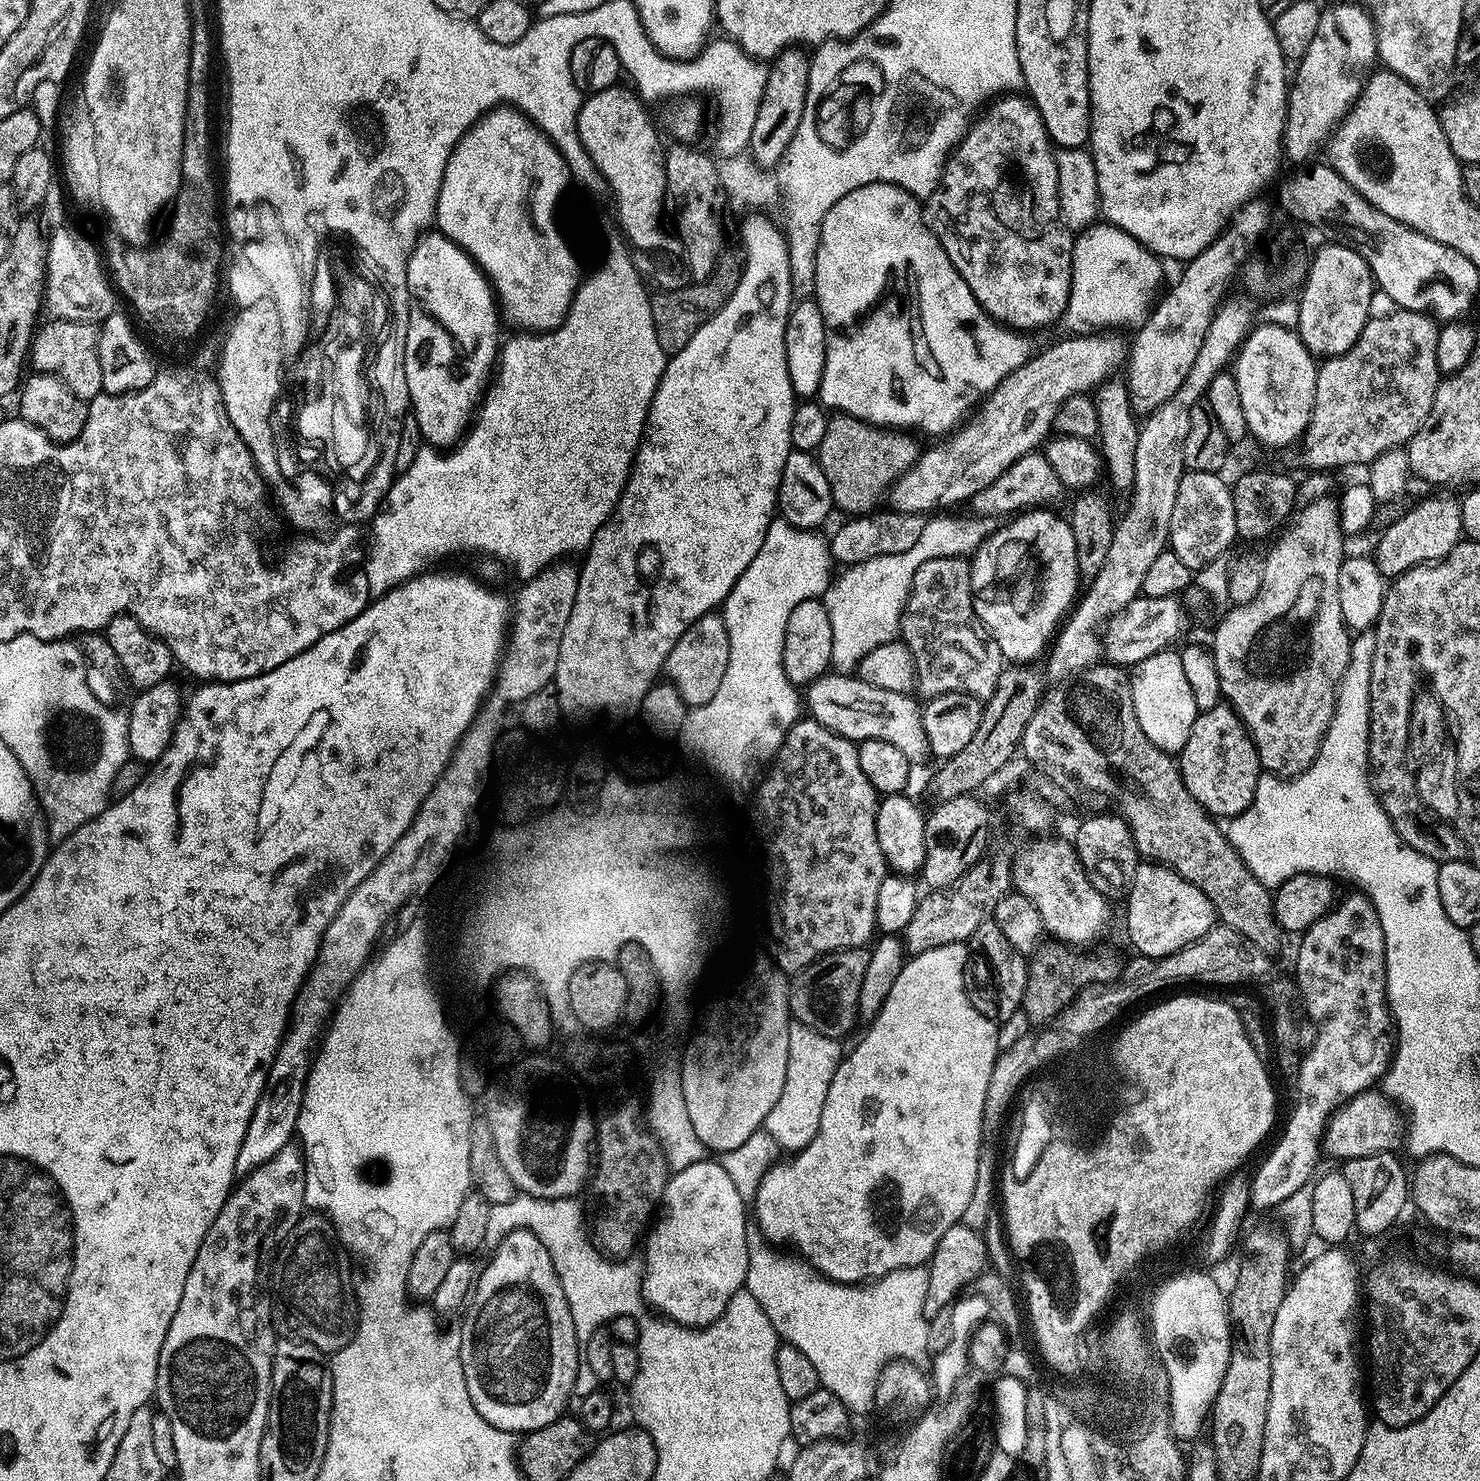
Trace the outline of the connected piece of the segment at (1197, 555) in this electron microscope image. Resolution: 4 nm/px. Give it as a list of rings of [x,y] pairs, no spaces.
[[[1185,471],[1184,477],[1178,482],[1178,498],[1174,498],[1174,514],[1170,518],[1170,530],[1168,531],[1168,542],[1170,551],[1178,554],[1178,558],[1182,558],[1182,562],[1186,562],[1186,566],[1192,569],[1204,568],[1211,560],[1219,560],[1225,555],[1224,551],[1231,546],[1232,543],[1237,543],[1238,537],[1236,534],[1236,523],[1234,522],[1234,502],[1232,501],[1232,490],[1229,481],[1223,480],[1223,475],[1214,472],[1189,472]]]

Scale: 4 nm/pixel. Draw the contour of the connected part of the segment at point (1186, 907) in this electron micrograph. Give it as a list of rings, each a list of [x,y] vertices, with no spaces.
[[[1140,862],[1135,865],[1130,876],[1128,896],[1128,936],[1132,939],[1135,951],[1141,956],[1148,956],[1151,960],[1160,960],[1164,956],[1174,954],[1182,950],[1186,945],[1193,944],[1198,938],[1202,938],[1212,928],[1217,927],[1218,917],[1210,898],[1198,890],[1186,878],[1182,878],[1172,868],[1159,862]]]

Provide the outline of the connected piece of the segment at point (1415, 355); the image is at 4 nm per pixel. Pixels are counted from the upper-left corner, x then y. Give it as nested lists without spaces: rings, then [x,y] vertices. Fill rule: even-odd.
[[[1397,310],[1386,314],[1386,318],[1370,318],[1350,350],[1341,356],[1327,357],[1317,367],[1312,417],[1302,437],[1304,460],[1309,469],[1333,470],[1348,468],[1351,464],[1367,466],[1378,454],[1407,445],[1422,422],[1426,422],[1436,387],[1442,379],[1438,366],[1439,333],[1437,321],[1429,313]]]

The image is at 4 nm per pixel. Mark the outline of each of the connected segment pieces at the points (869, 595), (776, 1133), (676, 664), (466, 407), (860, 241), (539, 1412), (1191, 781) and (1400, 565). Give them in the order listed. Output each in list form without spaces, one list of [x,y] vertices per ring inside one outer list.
[[[999,515],[977,516],[936,516],[925,523],[922,534],[910,550],[902,554],[886,554],[870,558],[866,562],[849,564],[844,572],[828,585],[822,599],[830,614],[832,627],[831,667],[837,673],[848,674],[859,669],[860,663],[878,646],[897,639],[901,635],[900,621],[904,618],[904,608],[908,605],[908,595],[914,582],[918,566],[934,558],[947,556],[971,557],[985,538],[1001,527]]]
[[[789,1023],[786,1086],[782,1086],[778,1102],[774,1102],[774,1110],[766,1114],[763,1127],[763,1131],[768,1132],[785,1153],[799,1152],[818,1134],[822,1106],[826,1106],[826,1094],[830,1091],[830,1082],[834,1082],[834,1070],[838,1070],[842,1059],[840,1046],[840,1040],[818,1034],[818,1030],[810,1030],[810,1026]]]
[[[709,614],[695,620],[682,634],[682,638],[674,642],[674,650],[670,650],[663,671],[667,683],[675,686],[688,705],[695,706],[714,698],[722,682],[722,674],[726,674],[726,662],[730,662],[730,638],[723,615]]]
[[[438,230],[420,237],[408,259],[406,278],[408,329],[402,379],[408,387],[410,412],[418,418],[421,437],[444,450],[467,433],[489,387],[501,339],[496,325],[498,301],[476,261]]]
[[[886,182],[867,184],[838,198],[838,202],[830,206],[826,218],[820,222],[820,245],[816,251],[814,283],[816,286],[814,299],[822,310],[826,326],[826,366],[822,370],[819,403],[825,409],[839,410],[860,420],[867,420],[870,424],[877,426],[913,424],[924,432],[951,433],[969,415],[973,406],[979,405],[984,397],[995,390],[1011,372],[1021,368],[1034,355],[1034,347],[1032,348],[1031,342],[1024,337],[1027,335],[999,324],[984,311],[984,307],[974,298],[970,286],[966,286],[964,276],[958,274],[954,262],[950,262],[946,250],[940,244],[940,239],[928,228],[921,201],[912,196],[908,189],[899,188],[896,184]]]
[[[526,1229],[511,1232],[508,1237],[491,1253],[488,1265],[479,1269],[474,1285],[474,1291],[467,1305],[468,1317],[464,1320],[464,1329],[458,1333],[460,1342],[460,1361],[466,1378],[466,1390],[482,1418],[490,1422],[496,1428],[501,1428],[513,1434],[527,1434],[538,1430],[542,1426],[550,1426],[550,1422],[561,1419],[565,1415],[564,1407],[568,1399],[573,1399],[575,1390],[575,1378],[580,1370],[582,1361],[582,1345],[576,1337],[574,1319],[571,1318],[570,1306],[567,1305],[566,1294],[563,1292],[562,1282],[559,1281],[554,1262],[551,1261],[548,1253],[549,1245],[544,1244],[539,1236]]]
[[[1227,702],[1218,703],[1197,715],[1190,738],[1186,738],[1186,746],[1178,753],[1178,767],[1186,790],[1190,790],[1193,798],[1216,818],[1231,818],[1246,811],[1262,775],[1248,727]]]
[[[1424,500],[1404,512],[1384,533],[1376,544],[1374,561],[1384,578],[1401,576],[1406,570],[1441,560],[1454,545],[1462,540],[1462,518],[1459,503],[1452,500]]]

